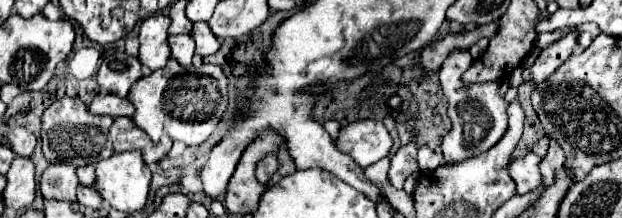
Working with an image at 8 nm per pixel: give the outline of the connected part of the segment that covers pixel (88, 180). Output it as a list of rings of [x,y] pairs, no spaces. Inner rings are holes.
[[[94,166],[76,168],[76,174],[78,174],[80,184],[84,184],[84,186],[92,186],[94,184]]]

